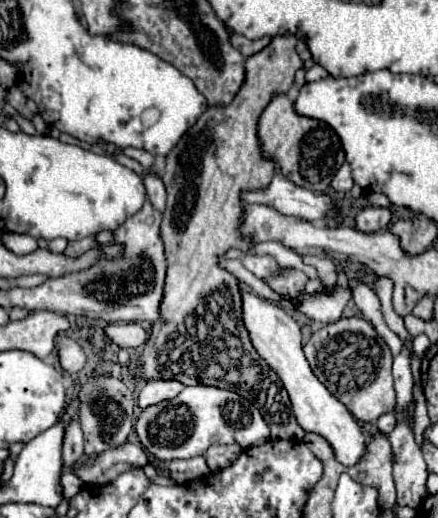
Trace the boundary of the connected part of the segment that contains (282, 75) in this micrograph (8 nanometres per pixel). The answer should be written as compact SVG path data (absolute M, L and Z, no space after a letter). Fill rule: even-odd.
M274 36L272 42L260 50L258 54L252 54L246 58L246 80L234 100L228 106L210 106L198 122L182 136L182 140L176 144L176 148L166 156L166 168L164 168L164 186L168 192L166 212L162 220L162 242L166 248L166 284L164 284L164 296L160 302L160 318L150 328L150 338L146 340L146 346L142 354L138 356L138 362L134 364L132 354L128 350L118 352L120 366L128 368L132 372L134 380L178 380L184 386L216 386L224 390L238 392L242 398L250 400L264 416L266 424L270 426L272 438L288 438L288 440L302 440L304 430L296 422L292 410L290 410L290 398L284 390L284 386L276 380L276 374L270 370L270 366L254 352L254 346L250 344L248 332L242 324L242 294L238 280L224 268L218 266L218 256L222 256L228 248L248 248L252 244L246 244L246 240L238 240L234 236L234 224L238 224L238 212L242 212L242 206L238 204L238 192L242 188L258 188L258 184L266 184L270 176L274 176L274 160L264 158L262 146L258 140L258 118L262 110L270 104L272 96L284 94L294 84L294 72L304 66L296 52L296 36ZM172 334L180 334L180 342L170 342ZM166 348L170 348L172 356L172 374L160 374L162 364L160 356L166 354ZM174 348L180 350L180 354L174 352ZM230 364L236 366L236 378L230 378Z

